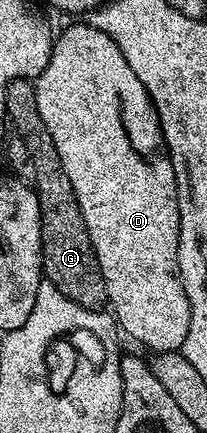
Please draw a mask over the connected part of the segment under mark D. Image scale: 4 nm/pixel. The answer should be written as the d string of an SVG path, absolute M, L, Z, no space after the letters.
M90 23L71 25L63 34L54 38L52 57L48 66L41 71L34 80L37 91L37 111L49 131L53 135L53 143L57 147L57 155L61 155L61 163L65 167L65 175L69 175L69 183L73 183L73 191L77 195L77 203L81 207L81 215L85 219L85 227L89 231L89 239L93 243L93 251L97 255L97 263L101 267L101 275L105 279L105 291L109 302L110 312L113 314L118 328L124 334L128 333L135 341L140 341L145 348L151 349L152 354L173 353L182 350L185 335L189 335L189 319L191 308L189 299L185 295L183 276L179 273L179 200L177 199L177 183L173 163L167 155L163 143L163 132L159 122L159 113L151 97L145 91L141 79L133 75L133 67L125 63L125 55L121 55L121 47L113 43L105 31L93 27Z

